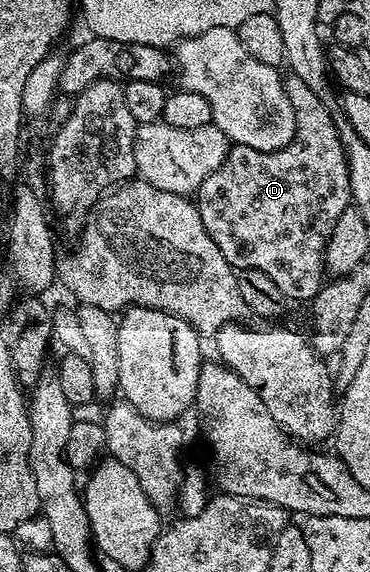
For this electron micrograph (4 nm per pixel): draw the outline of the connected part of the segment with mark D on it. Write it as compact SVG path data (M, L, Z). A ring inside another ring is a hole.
M293 74L287 75L284 83L296 118L292 140L275 152L252 150L252 146L243 144L233 145L224 162L220 162L220 166L216 166L216 170L212 170L198 187L196 203L204 230L208 230L212 242L220 246L220 254L228 258L234 269L260 270L260 274L268 274L268 278L276 282L287 301L310 302L324 283L326 243L332 234L332 226L336 226L336 218L340 218L340 214L352 204L348 162L338 133L338 120L322 105L325 104L323 97L308 90L308 86Z

